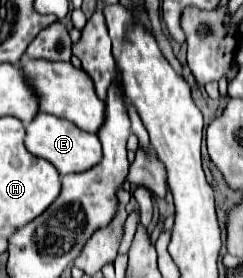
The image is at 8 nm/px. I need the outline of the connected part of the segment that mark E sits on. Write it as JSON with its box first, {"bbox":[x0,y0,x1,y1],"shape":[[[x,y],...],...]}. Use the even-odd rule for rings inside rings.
{"bbox":[25,112,101,176],"shape":[[[37,112],[33,116],[33,120],[25,126],[25,148],[31,154],[51,162],[61,176],[89,170],[101,158],[101,146],[99,146],[99,138],[95,134],[83,132],[73,122],[47,114],[47,112]]]}

